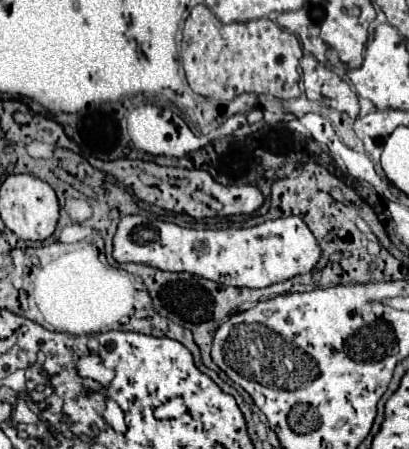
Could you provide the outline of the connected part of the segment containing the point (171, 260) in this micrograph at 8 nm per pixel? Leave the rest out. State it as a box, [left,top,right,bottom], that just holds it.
[113,215,321,289]

